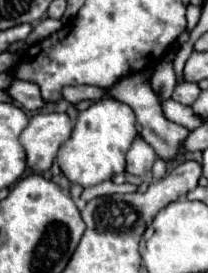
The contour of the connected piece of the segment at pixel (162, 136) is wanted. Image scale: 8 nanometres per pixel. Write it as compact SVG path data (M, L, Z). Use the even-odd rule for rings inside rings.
M145 70L145 72L137 72L137 74L131 74L129 78L123 78L121 82L117 82L113 88L109 88L105 94L119 100L119 102L125 102L127 106L131 106L131 110L135 112L135 118L137 118L137 124L141 126L141 136L147 140L147 142L153 142L153 148L157 150L157 156L165 162L173 162L175 156L179 154L185 138L189 136L189 130L185 126L179 126L175 122L169 122L163 114L161 114L161 102L157 98L157 94L151 90L149 86L149 78L151 78L153 70Z

